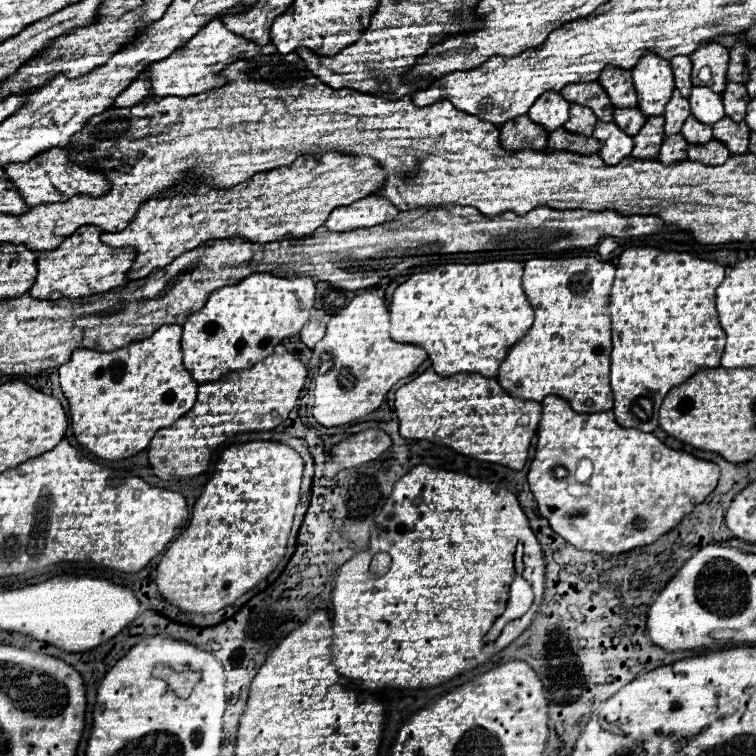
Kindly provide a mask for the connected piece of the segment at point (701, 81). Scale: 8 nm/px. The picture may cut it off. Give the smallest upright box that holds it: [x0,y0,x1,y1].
[692,42,728,94]

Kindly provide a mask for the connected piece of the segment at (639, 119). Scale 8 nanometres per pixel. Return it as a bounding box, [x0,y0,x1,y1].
[614,108,646,136]

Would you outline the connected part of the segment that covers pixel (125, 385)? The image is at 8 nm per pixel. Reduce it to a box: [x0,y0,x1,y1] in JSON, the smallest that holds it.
[58,324,198,460]

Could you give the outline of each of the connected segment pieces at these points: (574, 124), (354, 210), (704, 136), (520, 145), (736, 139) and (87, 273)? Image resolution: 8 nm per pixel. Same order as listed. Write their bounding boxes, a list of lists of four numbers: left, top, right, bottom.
[[564,104,598,136],[326,196,398,232],[682,116,712,144],[500,116,548,152],[712,116,750,154],[30,226,134,300]]

